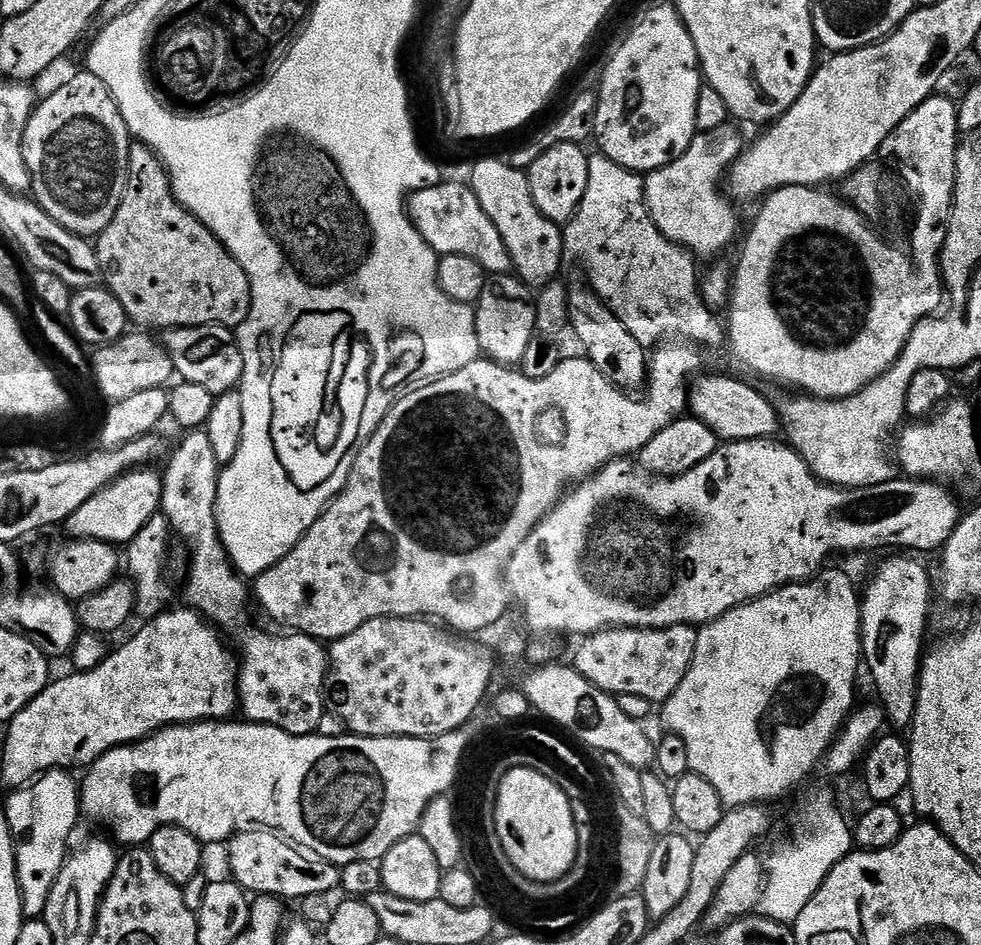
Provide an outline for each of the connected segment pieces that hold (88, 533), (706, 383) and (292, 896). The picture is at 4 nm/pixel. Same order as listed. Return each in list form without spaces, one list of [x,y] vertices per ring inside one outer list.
[[[145,466],[129,470],[118,477],[112,484],[106,485],[90,502],[78,506],[74,514],[66,521],[68,536],[78,540],[107,540],[109,544],[126,546],[150,522],[150,518],[160,512],[160,495],[162,494],[162,476],[155,467]]]
[[[703,376],[691,385],[687,407],[691,415],[701,420],[721,441],[767,440],[781,431],[780,419],[767,395],[763,396],[746,381],[732,376]]]
[[[245,830],[227,841],[228,868],[231,879],[245,892],[256,896],[275,896],[281,901],[304,900],[307,896],[320,896],[323,892],[336,892],[340,887],[340,868],[329,860],[319,859],[299,847],[293,846],[283,836],[272,830]]]

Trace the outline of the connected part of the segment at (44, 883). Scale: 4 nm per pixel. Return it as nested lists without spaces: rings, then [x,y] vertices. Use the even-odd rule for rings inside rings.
[[[53,770],[45,772],[39,778],[31,781],[27,786],[21,786],[11,793],[8,800],[6,815],[8,828],[12,831],[17,841],[24,840],[22,852],[28,855],[28,880],[26,876],[26,912],[29,917],[43,917],[46,902],[50,898],[50,890],[58,878],[61,868],[64,867],[66,857],[69,855],[68,839],[76,828],[76,823],[81,823],[80,789],[77,781],[72,781],[73,773],[68,770]]]

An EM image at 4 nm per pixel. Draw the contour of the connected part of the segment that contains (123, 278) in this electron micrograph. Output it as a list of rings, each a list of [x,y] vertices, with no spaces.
[[[133,143],[128,151],[126,190],[122,202],[106,230],[95,237],[94,247],[103,287],[109,288],[122,302],[129,321],[144,330],[171,330],[221,324],[237,329],[248,316],[252,291],[246,270],[226,251],[219,238],[192,212],[187,212],[172,193],[172,183],[164,163],[145,144]]]

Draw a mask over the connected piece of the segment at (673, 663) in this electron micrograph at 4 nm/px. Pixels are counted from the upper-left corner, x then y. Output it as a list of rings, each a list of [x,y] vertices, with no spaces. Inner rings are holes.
[[[679,624],[669,628],[606,628],[583,637],[576,648],[574,667],[582,678],[615,697],[638,694],[653,705],[664,701],[678,690],[696,649],[697,629],[691,624]]]

